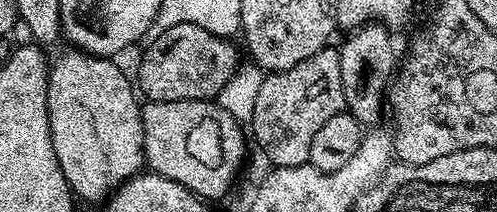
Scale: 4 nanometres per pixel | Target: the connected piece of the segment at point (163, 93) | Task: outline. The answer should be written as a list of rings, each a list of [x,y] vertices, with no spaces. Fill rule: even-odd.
[[[197,25],[173,26],[150,42],[151,49],[139,64],[139,84],[137,80],[138,91],[142,95],[144,92],[148,101],[215,100],[241,63],[239,52],[228,37],[210,33]]]

